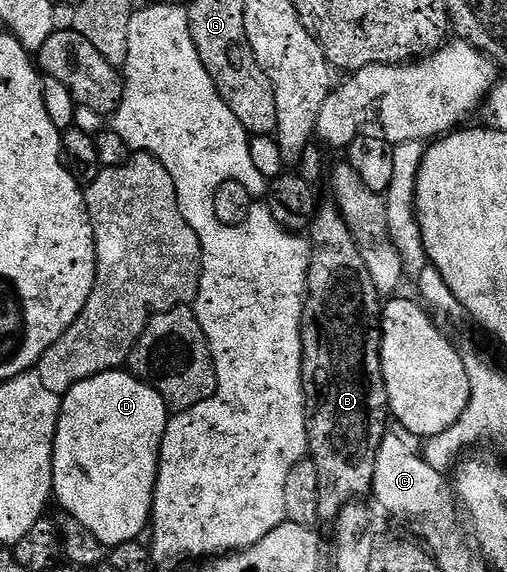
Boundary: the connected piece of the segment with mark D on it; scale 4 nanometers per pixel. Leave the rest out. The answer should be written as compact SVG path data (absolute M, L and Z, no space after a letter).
M124 368L107 370L83 383L75 383L61 397L61 413L53 440L53 495L72 520L91 531L101 545L110 549L119 543L138 540L152 516L158 456L171 410L163 395L146 381L140 381Z

